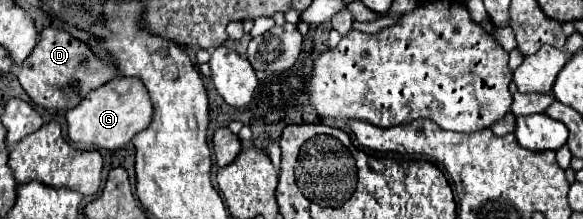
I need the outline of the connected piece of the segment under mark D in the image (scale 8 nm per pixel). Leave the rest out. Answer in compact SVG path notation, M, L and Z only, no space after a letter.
M44 27L40 33L40 41L36 43L32 55L22 63L18 81L28 97L46 109L66 111L76 107L92 89L102 87L104 83L118 77L114 67L100 63L96 55L88 49L86 43L80 43L70 33L58 27Z

